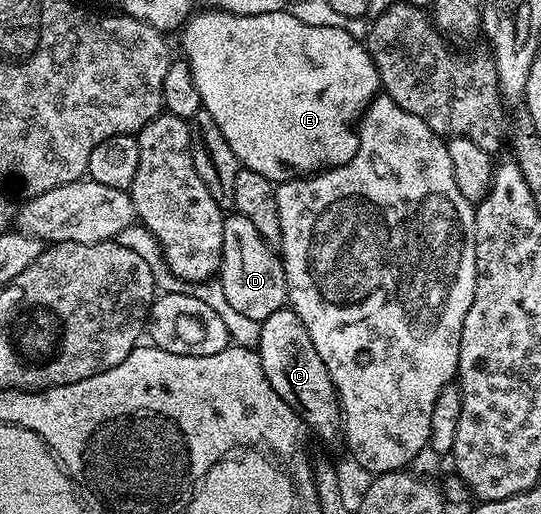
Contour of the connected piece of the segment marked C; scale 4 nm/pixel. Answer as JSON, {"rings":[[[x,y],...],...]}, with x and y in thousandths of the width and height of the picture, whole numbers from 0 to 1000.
{"rings":[[[536,597],[506,605],[490,625],[481,626],[482,656],[477,673],[484,722],[514,761],[514,768],[551,807],[558,807],[564,829],[569,827],[599,858],[627,860],[632,850],[632,805],[628,772],[621,765],[617,745],[610,737],[610,722],[603,722],[603,706],[595,706],[595,691],[580,677],[573,660],[573,644],[566,644],[566,628],[551,621],[551,613]]]}

